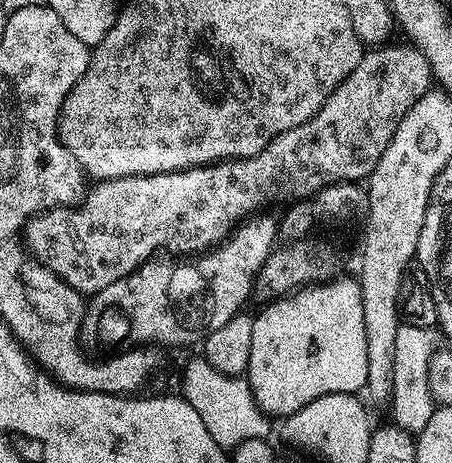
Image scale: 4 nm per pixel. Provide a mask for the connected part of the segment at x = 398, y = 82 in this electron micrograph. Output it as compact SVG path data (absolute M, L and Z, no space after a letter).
M377 46L372 50L366 51L362 55L359 66L355 66L355 70L351 70L351 74L347 74L347 78L332 94L325 99L323 106L311 118L307 118L307 122L303 122L299 126L295 126L291 130L287 130L283 134L279 134L274 140L267 145L262 152L254 156L242 156L240 158L230 158L222 160L216 164L203 164L199 168L183 168L175 172L163 172L161 174L151 174L150 176L128 176L127 178L115 178L114 180L103 180L94 183L82 195L76 206L58 206L48 210L42 210L36 216L30 219L29 223L23 229L23 244L30 256L37 260L47 270L51 270L60 280L67 282L67 286L71 286L77 292L88 294L100 294L104 292L107 286L118 284L121 280L126 279L140 269L142 264L148 264L154 259L153 256L162 248L165 252L197 252L196 254L204 254L228 241L232 237L235 229L246 218L253 218L262 210L265 210L272 200L285 200L284 202L296 202L312 197L321 189L338 182L361 182L369 177L375 170L375 166L379 162L379 158L383 158L383 150L387 150L387 146L391 142L391 138L395 134L395 130L399 126L399 122L403 118L403 114L407 114L407 110L411 110L411 106L415 106L415 102L419 102L419 98L423 98L425 92L431 88L431 73L429 63L425 61L425 56L419 49L412 46L404 46L405 48L389 48L390 46Z

